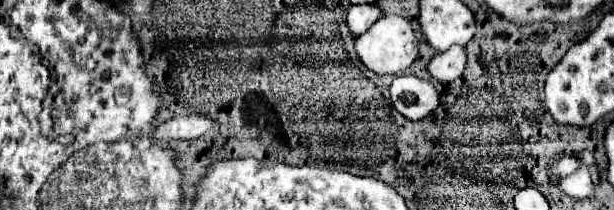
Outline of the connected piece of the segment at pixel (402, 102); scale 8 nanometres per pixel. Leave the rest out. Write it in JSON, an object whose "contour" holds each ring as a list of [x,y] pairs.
{"contour":[[[414,75],[396,77],[392,81],[390,95],[396,111],[410,121],[420,121],[428,117],[440,105],[440,97],[434,85]]]}

